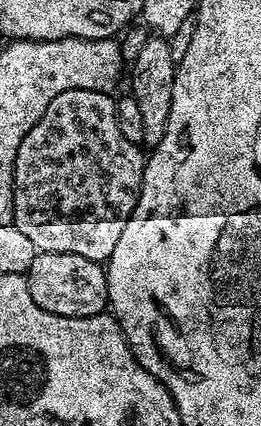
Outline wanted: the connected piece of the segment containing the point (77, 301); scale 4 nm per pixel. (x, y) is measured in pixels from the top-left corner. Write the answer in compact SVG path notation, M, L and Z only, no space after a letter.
M37 253L36 258L30 264L26 277L28 279L28 294L34 296L34 304L38 304L38 308L51 314L67 318L85 318L105 313L108 306L108 276L105 267L94 260L86 260L86 256Z

